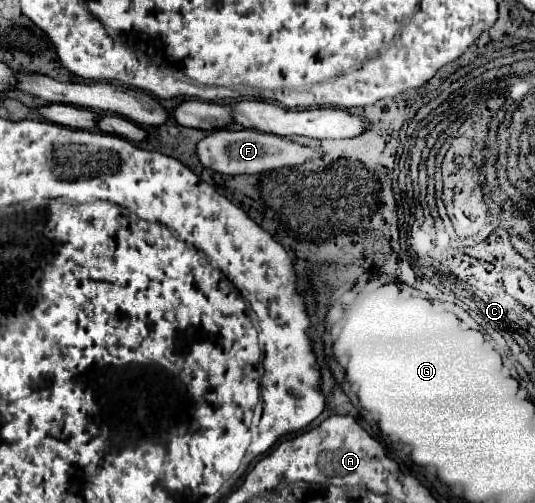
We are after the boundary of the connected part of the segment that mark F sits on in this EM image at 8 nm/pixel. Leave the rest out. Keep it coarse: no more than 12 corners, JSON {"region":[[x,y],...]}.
{"region":[[254,129],[212,131],[204,167],[226,175],[296,167],[322,153]]}

